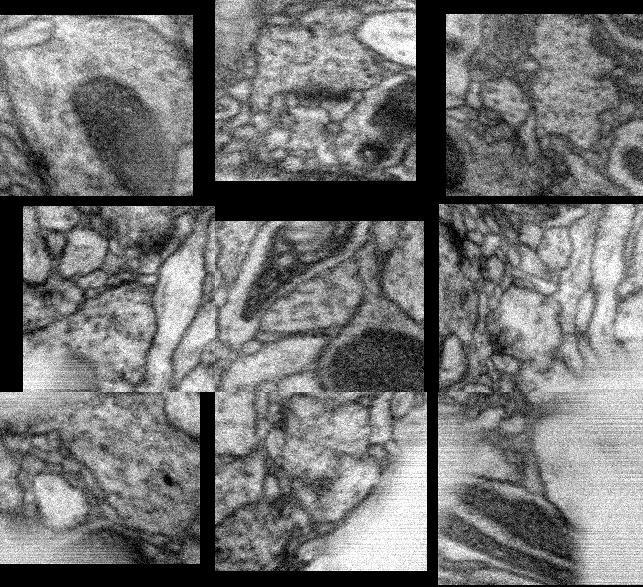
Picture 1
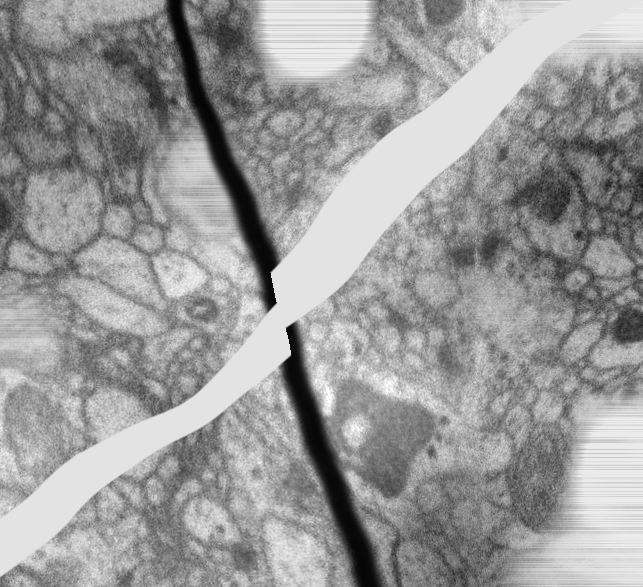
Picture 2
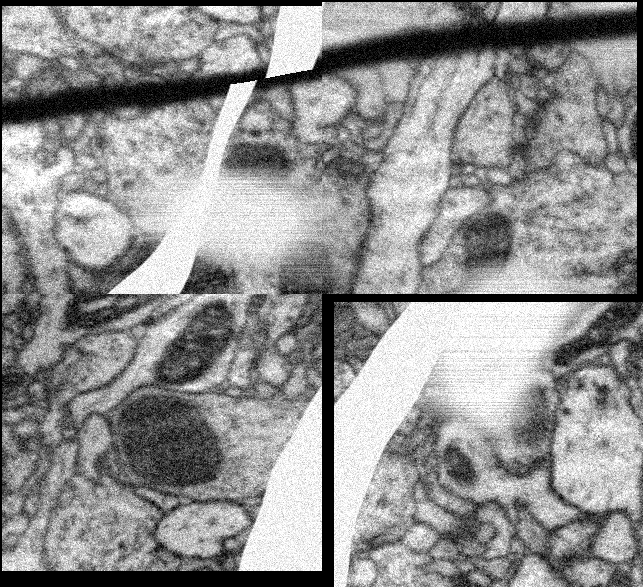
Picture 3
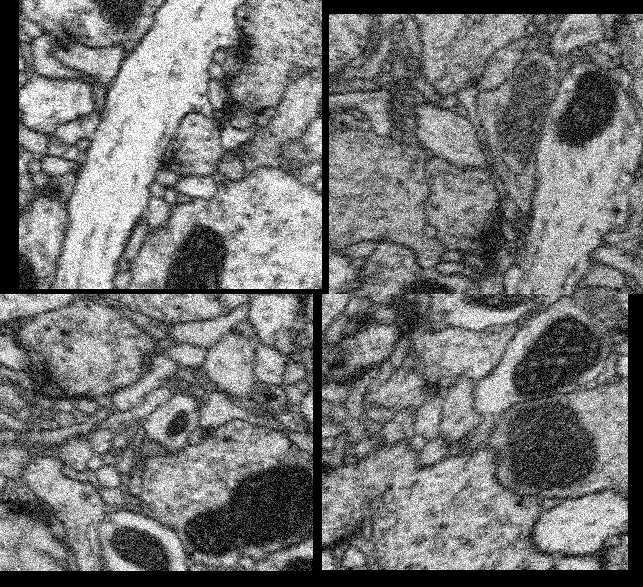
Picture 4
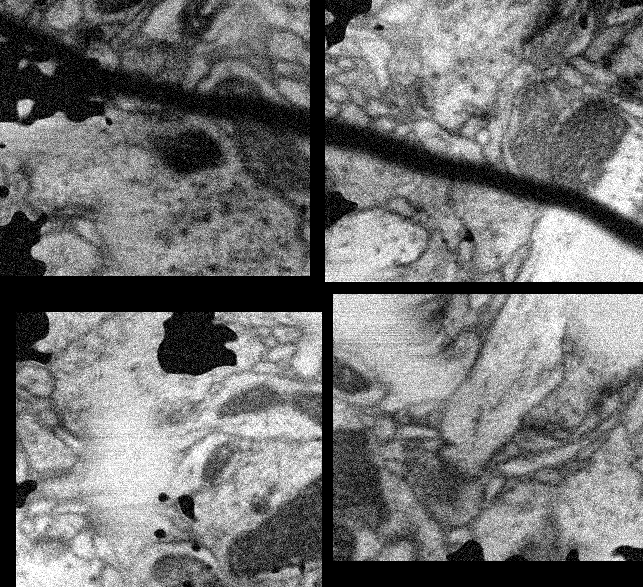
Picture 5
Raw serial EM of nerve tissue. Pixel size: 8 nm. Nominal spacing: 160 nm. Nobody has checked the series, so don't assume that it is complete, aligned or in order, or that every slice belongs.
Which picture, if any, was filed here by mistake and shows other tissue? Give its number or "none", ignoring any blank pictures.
2

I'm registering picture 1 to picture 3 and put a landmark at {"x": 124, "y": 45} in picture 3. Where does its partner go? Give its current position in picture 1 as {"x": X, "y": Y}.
{"x": 335, "y": 91}

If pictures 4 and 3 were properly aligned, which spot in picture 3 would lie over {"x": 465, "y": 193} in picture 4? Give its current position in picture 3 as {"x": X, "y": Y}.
{"x": 478, "y": 513}

